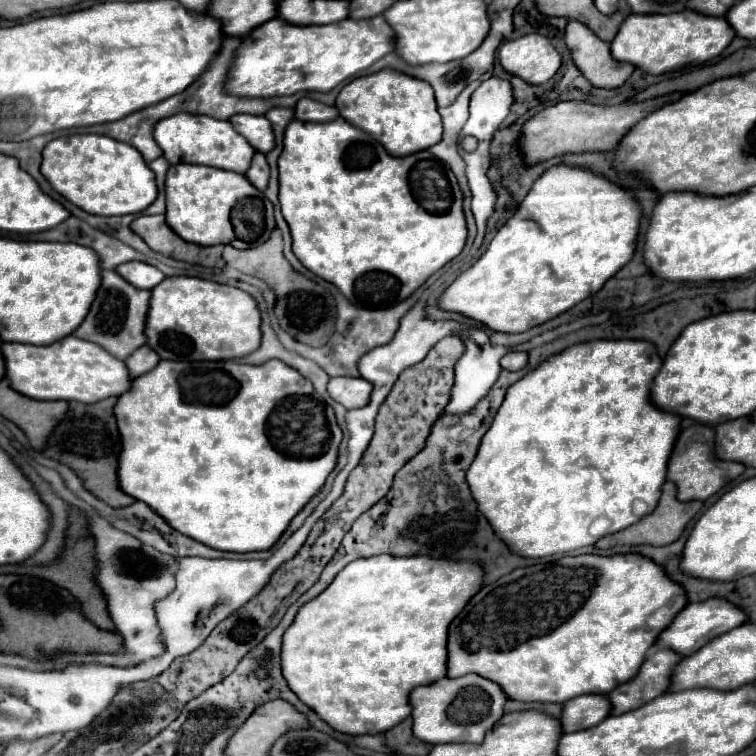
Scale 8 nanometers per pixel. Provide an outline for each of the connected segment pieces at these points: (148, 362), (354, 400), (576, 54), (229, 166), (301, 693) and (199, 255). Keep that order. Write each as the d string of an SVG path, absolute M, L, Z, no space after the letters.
M143 345L143 347L139 347L137 351L133 351L133 353L125 359L125 365L127 365L127 369L129 369L131 379L135 379L135 377L151 371L159 361L161 361L159 355L155 355L155 351L151 351L151 347Z
M333 377L327 383L327 393L345 409L359 409L367 405L371 385L359 377Z
M567 23L565 43L571 49L573 63L593 87L617 89L629 79L629 75L635 69L629 63L615 61L611 57L609 43L595 39L595 35L591 35L591 31L583 27L583 23Z
M177 113L177 115L165 117L155 125L153 137L163 151L163 157L171 165L187 161L187 163L209 165L209 167L217 167L217 169L235 171L235 173L245 173L253 155L255 155L255 149L247 143L247 139L243 139L231 127L229 121L217 121L207 115Z
M379 555L371 559L357 559L349 563L335 579L333 583L315 599L305 603L299 611L291 627L283 635L283 647L281 647L281 673L289 685L289 689L307 705L311 707L319 719L323 719L329 727L333 727L339 733L345 735L377 735L385 733L391 727L399 725L403 719L411 715L411 705L407 703L407 695L411 689L419 685L431 685L437 679L445 677L445 659L447 651L443 651L443 639L447 639L447 623L459 615L463 609L463 603L479 591L479 567L471 567L471 563L447 563L447 559L423 559L423 557L391 557L391 555Z
M141 215L131 223L131 229L157 253L163 253L167 257L173 257L185 263L201 263L203 267L223 267L223 259L221 259L223 245L201 247L201 245L183 241L165 223L165 215L149 215L149 217Z

